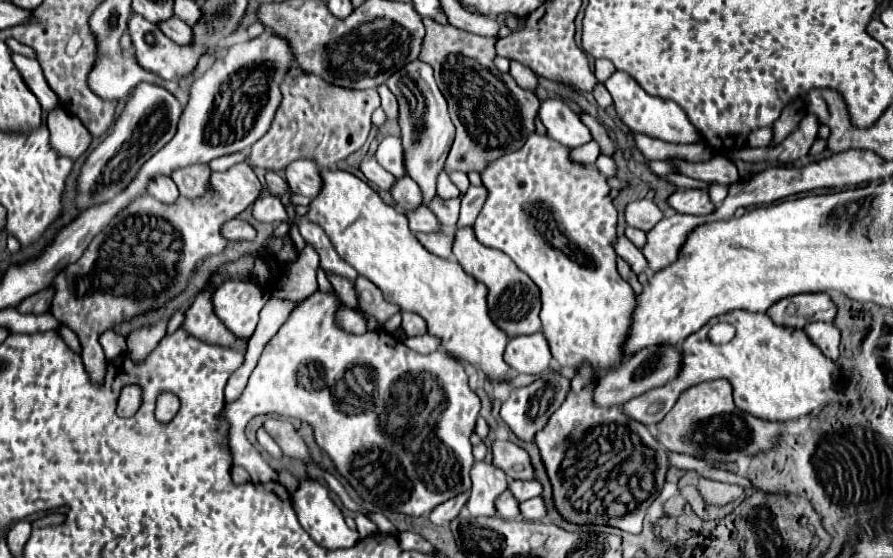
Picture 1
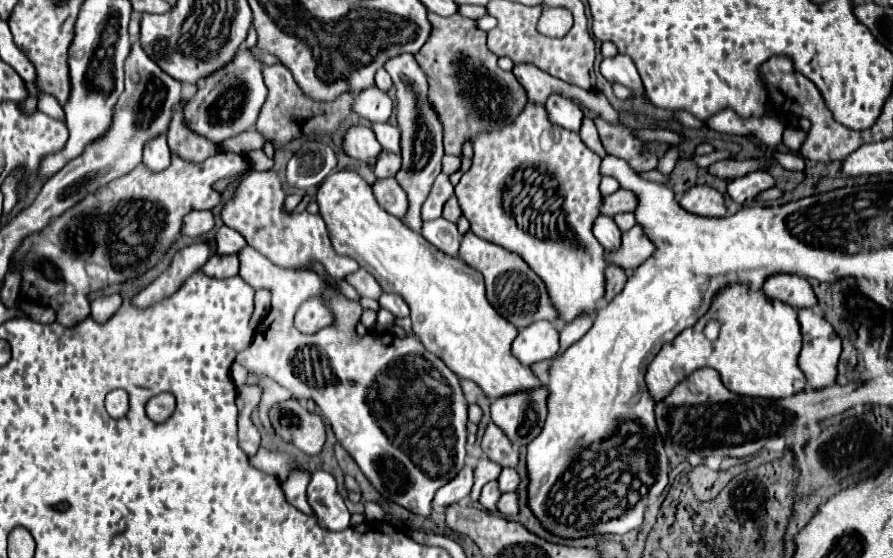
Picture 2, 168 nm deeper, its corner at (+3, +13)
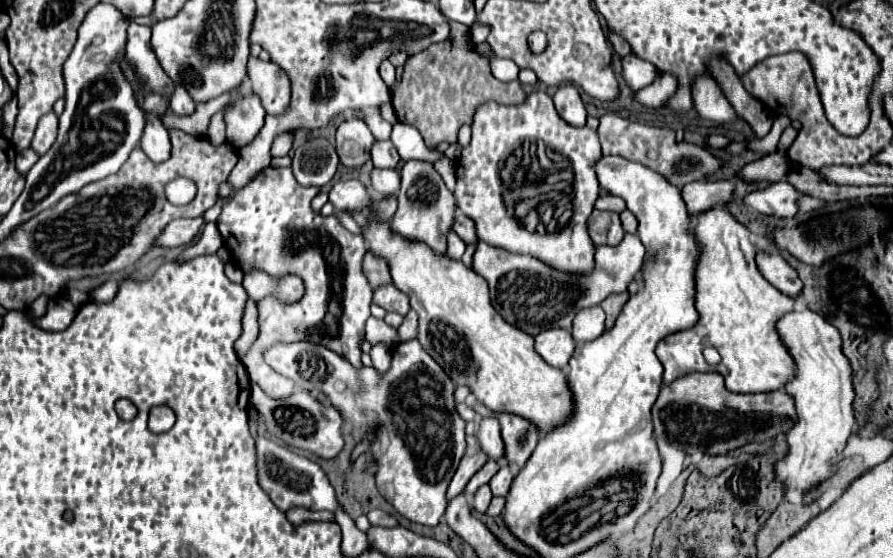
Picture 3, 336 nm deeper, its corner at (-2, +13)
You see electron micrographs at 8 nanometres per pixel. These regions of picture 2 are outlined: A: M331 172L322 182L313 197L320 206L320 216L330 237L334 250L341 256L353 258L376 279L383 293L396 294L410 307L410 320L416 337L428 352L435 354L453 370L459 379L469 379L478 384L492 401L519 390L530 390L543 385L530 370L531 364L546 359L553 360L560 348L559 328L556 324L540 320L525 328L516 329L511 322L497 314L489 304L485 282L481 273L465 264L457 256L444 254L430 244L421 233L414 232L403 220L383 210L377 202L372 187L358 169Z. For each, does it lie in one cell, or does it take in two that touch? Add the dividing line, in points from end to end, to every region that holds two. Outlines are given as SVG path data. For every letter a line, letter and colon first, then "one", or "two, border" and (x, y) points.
A: two, border (519, 329), (511, 341), (510, 350), (523, 365), (529, 367)

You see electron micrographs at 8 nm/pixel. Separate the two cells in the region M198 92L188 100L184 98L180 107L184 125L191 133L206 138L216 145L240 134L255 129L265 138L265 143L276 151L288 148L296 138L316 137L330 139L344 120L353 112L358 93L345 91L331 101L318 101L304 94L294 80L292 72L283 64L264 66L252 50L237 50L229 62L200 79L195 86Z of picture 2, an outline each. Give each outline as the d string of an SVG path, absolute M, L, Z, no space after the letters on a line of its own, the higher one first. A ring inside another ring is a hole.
M237 50L229 62L197 82L195 90L198 92L190 100L184 98L180 111L185 127L216 145L253 129L269 92L264 83L263 68L264 64L252 50Z
M281 63L264 66L263 79L269 92L262 109L260 109L254 129L257 134L265 138L265 143L275 147L276 151L280 151L282 146L284 149L288 148L287 145L302 136L322 138L324 136L320 134L327 134L326 138L330 139L339 129L340 124L352 114L353 104L358 96L355 91L345 91L331 101L312 99L304 94L294 80L292 72Z

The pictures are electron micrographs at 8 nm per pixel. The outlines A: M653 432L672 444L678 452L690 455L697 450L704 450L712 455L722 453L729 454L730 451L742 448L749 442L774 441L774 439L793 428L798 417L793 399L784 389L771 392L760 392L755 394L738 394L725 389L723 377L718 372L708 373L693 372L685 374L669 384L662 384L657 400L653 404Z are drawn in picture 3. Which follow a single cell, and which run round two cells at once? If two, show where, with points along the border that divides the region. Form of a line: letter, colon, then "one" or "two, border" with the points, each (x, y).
A: one

